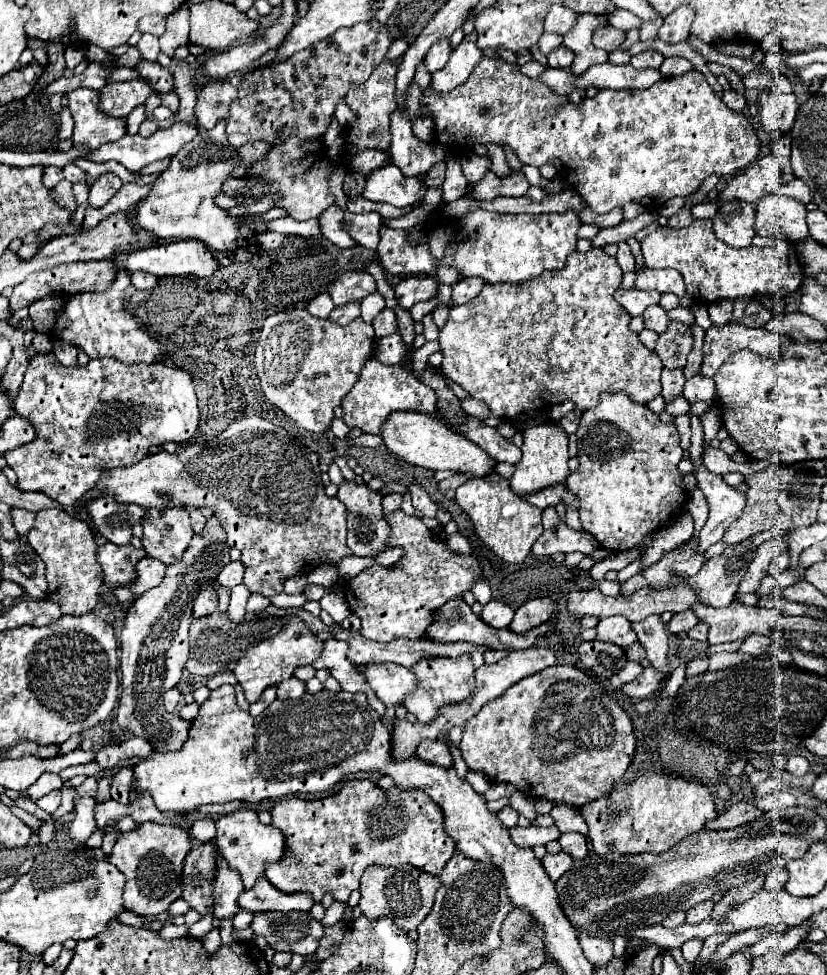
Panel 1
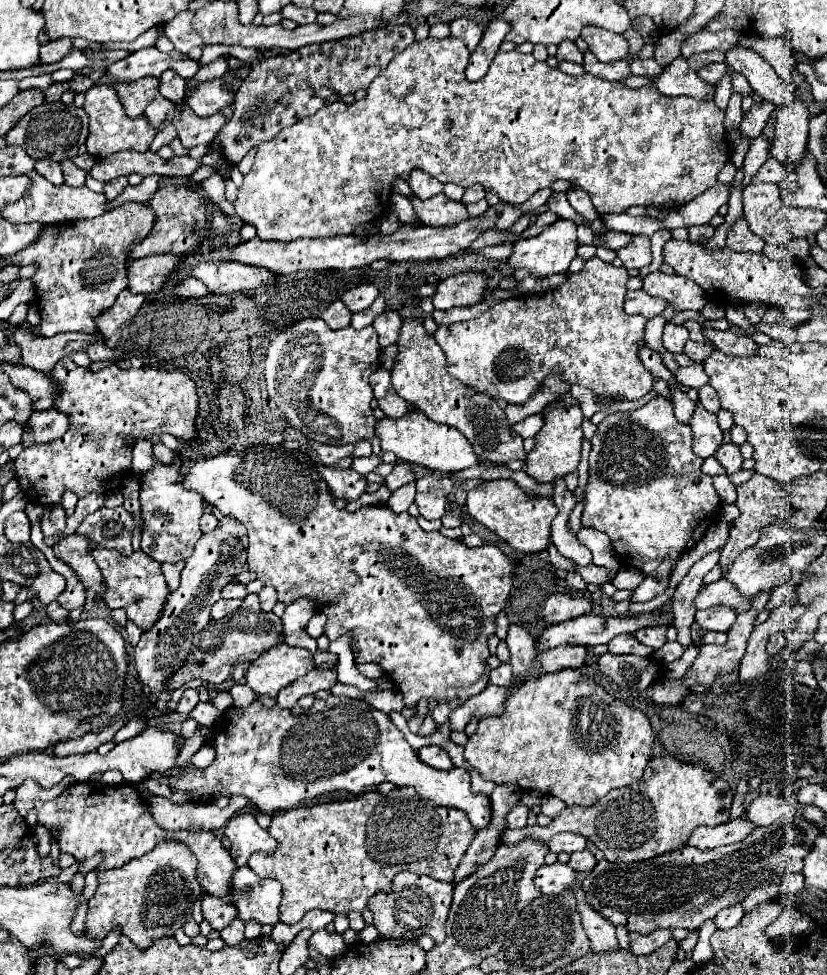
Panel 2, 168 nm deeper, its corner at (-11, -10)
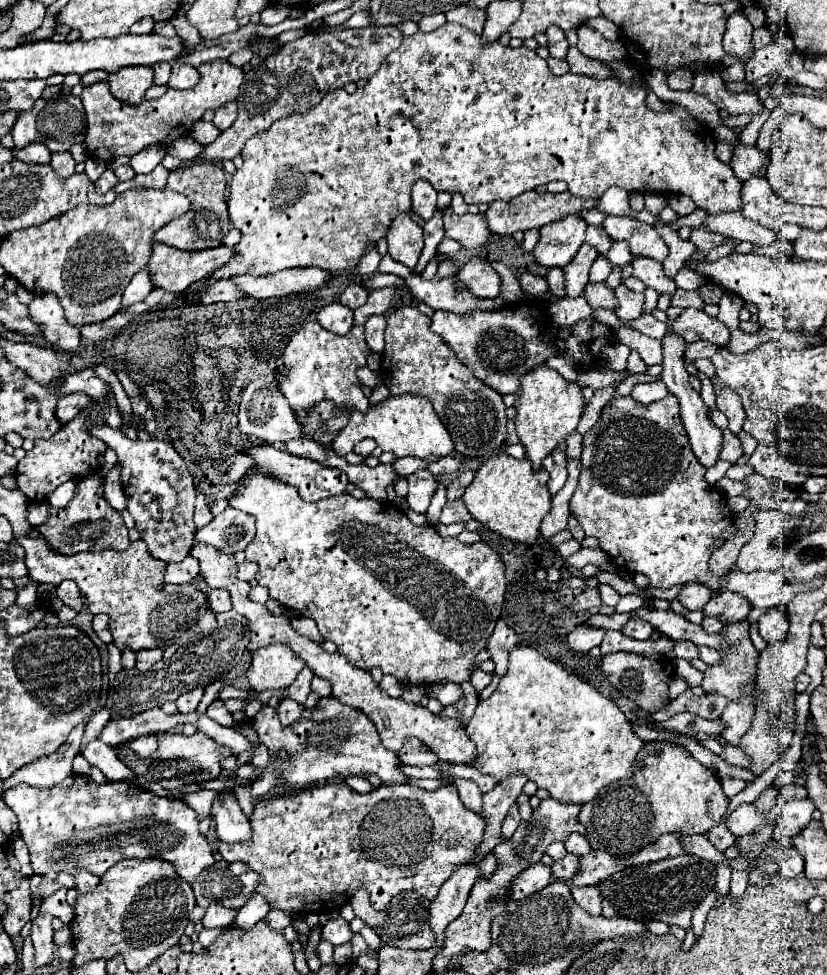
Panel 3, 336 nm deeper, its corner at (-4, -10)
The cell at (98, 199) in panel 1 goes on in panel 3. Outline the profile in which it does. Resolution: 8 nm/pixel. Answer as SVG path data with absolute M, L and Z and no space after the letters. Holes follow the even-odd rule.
M105 170L103 172L103 176L95 182L95 188L97 188L97 192L107 192L107 190L111 190L111 188L115 188L119 184L119 178L113 174L113 170Z

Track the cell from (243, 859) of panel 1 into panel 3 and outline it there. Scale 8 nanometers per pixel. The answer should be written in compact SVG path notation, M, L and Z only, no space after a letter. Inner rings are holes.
M219 794L213 802L213 820L215 830L221 842L249 842L251 840L251 824L249 818L241 812L237 798L231 794Z

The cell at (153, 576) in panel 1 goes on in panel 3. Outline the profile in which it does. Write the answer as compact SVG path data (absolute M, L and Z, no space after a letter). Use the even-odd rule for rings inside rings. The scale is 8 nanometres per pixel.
M187 556L177 564L167 564L165 584L187 584L193 580L193 576L197 576L197 572L199 572L197 560L193 556Z

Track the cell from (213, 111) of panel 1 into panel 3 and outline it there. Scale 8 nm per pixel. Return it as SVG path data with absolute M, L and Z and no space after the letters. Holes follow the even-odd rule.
M177 64L177 68L173 68L171 78L169 78L169 88L177 88L177 90L189 90L195 88L201 80L201 74L195 68L189 68L187 64Z

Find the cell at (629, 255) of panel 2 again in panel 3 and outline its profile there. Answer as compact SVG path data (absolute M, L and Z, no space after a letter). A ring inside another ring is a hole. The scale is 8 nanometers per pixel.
M609 216L603 222L605 232L613 242L627 242L631 256L643 256L657 262L663 262L667 256L667 246L657 236L653 226L633 220L633 218L615 218Z

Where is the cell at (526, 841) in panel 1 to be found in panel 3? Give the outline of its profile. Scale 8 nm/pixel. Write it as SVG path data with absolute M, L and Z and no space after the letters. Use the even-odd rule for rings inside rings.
M571 832L569 838L567 838L563 844L565 844L567 852L571 852L571 854L575 854L575 856L585 856L585 854L591 850L589 842L585 840L585 836L581 836L581 834L577 834L577 832Z

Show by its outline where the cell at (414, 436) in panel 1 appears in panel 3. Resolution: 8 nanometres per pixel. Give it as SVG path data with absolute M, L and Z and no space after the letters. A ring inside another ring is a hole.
M391 396L379 406L369 408L365 414L351 414L347 426L337 434L333 442L333 450L337 456L347 456L347 448L357 444L363 438L373 438L377 446L383 448L383 452L391 452L397 458L415 456L415 458L443 458L447 454L453 454L453 440L445 426L441 424L439 416L433 412L431 404L427 400L421 400L417 396Z

